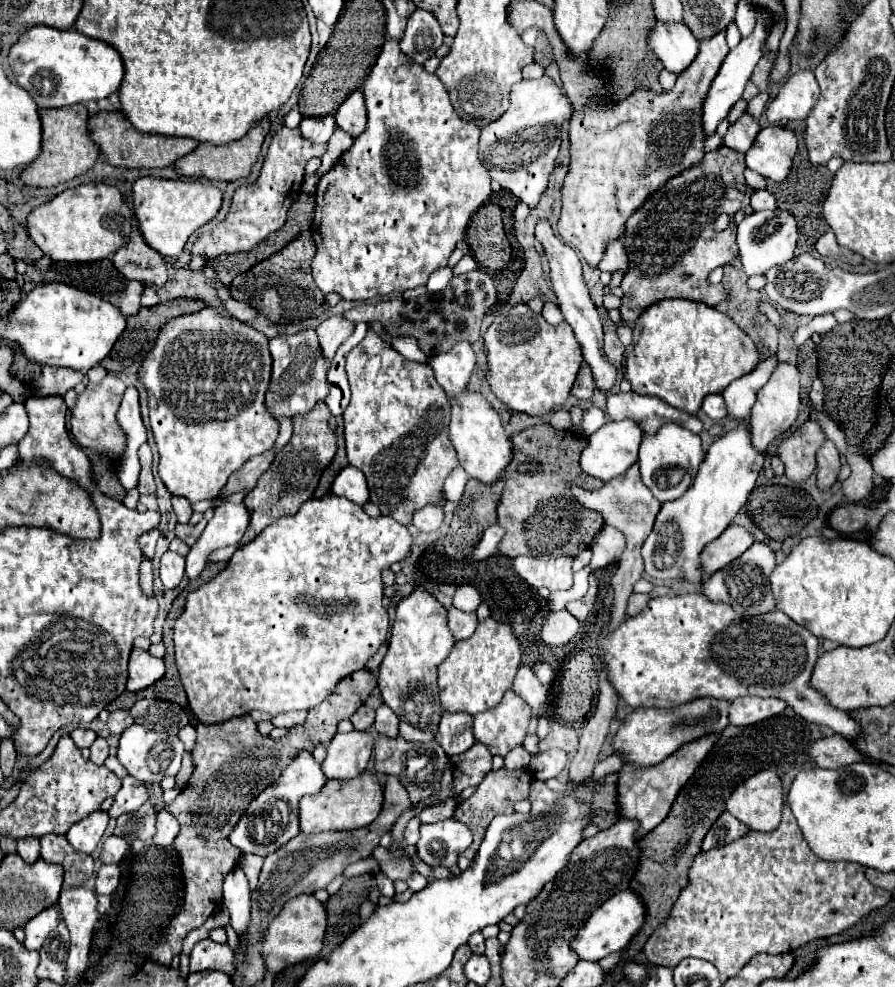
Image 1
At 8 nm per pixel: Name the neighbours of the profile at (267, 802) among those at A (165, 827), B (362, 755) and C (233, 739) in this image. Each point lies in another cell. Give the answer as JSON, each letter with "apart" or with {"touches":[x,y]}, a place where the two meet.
{"A":"apart","B":{"touches":[323,771]},"C":{"touches":[255,798]}}

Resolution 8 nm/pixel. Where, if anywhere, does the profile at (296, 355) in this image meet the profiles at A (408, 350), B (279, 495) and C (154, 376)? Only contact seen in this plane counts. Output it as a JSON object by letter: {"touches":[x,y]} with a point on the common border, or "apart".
{"A":"apart","B":{"touches":[309,411]},"C":{"touches":[268,383]}}

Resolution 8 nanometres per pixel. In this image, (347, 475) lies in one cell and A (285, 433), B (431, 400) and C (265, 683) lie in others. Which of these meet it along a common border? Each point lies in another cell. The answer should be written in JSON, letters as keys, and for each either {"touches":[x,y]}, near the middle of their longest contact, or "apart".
{"A":"apart","B":{"touches":[364,477]},"C":{"touches":[347,498]}}

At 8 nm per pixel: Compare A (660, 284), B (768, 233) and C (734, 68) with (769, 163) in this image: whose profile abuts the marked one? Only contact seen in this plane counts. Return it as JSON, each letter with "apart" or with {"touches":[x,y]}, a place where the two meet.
{"A":{"touches":[745,161]},"B":"apart","C":"apart"}

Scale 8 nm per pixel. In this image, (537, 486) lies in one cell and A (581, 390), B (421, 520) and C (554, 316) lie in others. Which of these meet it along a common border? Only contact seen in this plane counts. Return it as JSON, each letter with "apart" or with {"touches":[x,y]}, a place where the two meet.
{"A":"apart","B":"apart","C":"apart"}

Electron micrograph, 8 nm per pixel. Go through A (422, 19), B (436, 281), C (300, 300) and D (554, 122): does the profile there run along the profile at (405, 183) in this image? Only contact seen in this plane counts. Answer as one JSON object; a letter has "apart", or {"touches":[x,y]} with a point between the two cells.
{"A":{"touches":[407,57]},"B":{"touches":[433,272]},"C":{"touches":[311,263]},"D":{"touches":[479,156]}}

